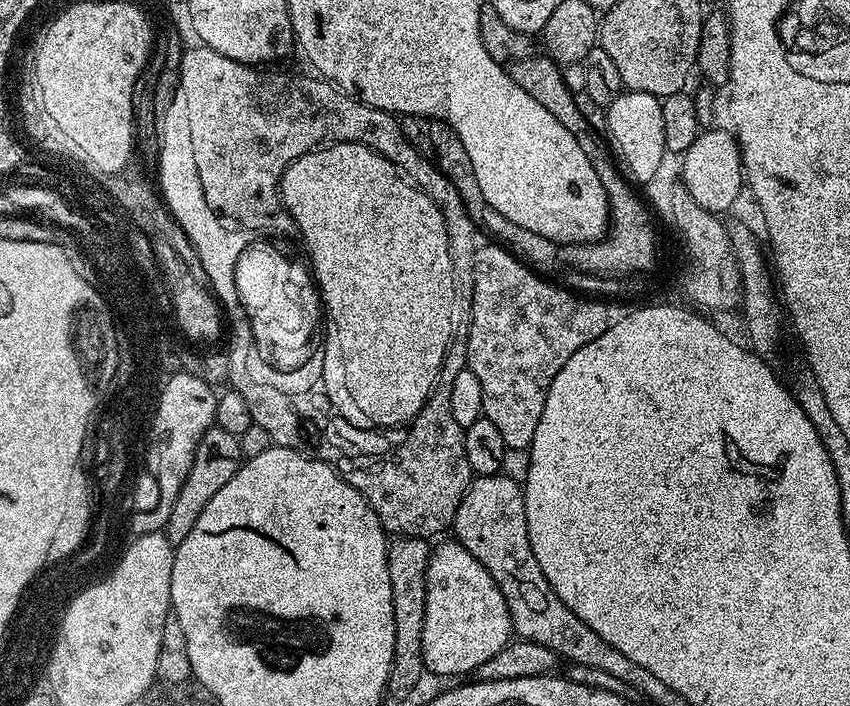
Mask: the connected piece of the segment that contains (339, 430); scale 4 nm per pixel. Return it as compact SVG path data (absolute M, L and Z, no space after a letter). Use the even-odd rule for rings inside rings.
M464 330L453 331L432 396L410 423L398 428L365 429L336 416L331 419L330 428L322 436L321 446L316 451L317 459L331 465L348 484L358 489L378 515L385 533L433 538L443 528L451 529L454 514L474 479L470 462L466 462L464 429L454 422L454 414L450 414L450 386L454 386L454 378L458 378L467 363L468 333Z

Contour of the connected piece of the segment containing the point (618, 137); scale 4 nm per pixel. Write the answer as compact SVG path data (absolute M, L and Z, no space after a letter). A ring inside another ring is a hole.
M624 90L621 91L618 98L614 98L612 104L607 105L607 135L612 136L611 143L614 145L615 155L622 165L623 171L633 181L645 182L653 177L654 170L658 169L658 162L662 160L666 151L666 134L662 131L662 106L660 102L661 97L654 94Z

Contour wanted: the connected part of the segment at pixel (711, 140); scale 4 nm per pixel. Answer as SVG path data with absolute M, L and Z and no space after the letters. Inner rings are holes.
M712 126L712 129L701 131L700 135L690 142L685 150L684 178L686 187L694 201L702 208L715 214L724 214L737 207L740 191L746 188L744 179L744 163L740 157L740 142L724 128Z

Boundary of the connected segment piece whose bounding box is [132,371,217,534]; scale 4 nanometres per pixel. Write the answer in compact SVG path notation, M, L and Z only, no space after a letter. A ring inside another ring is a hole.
M195 371L176 372L173 376L171 373L165 379L149 430L146 455L146 462L152 471L152 480L156 483L156 492L160 497L156 500L156 508L140 512L133 518L133 533L159 532L170 518L170 506L174 506L174 498L178 498L178 490L182 490L186 474L190 474L198 442L216 423L216 398L213 385L207 384Z

